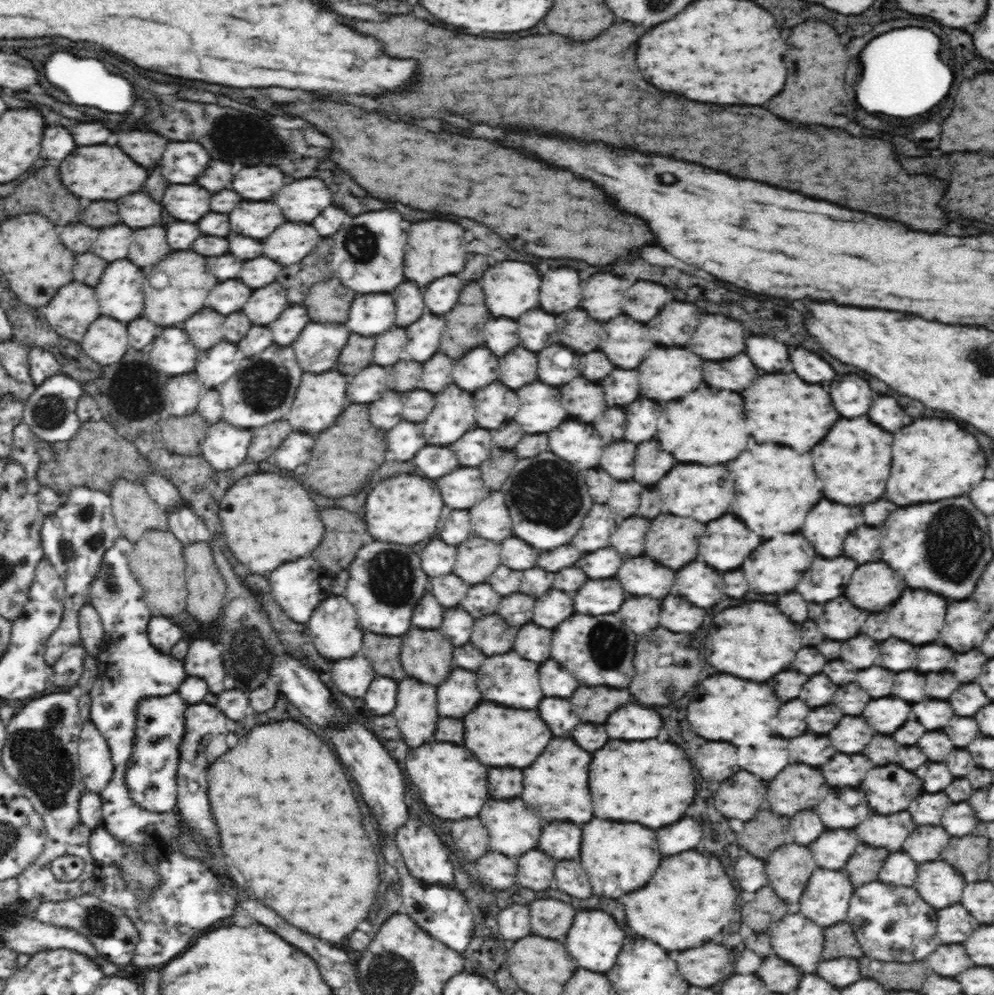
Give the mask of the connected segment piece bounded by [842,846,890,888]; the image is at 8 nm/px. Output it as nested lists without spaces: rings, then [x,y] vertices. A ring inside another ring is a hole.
[[[858,846],[856,854],[848,860],[848,864],[842,868],[853,886],[860,886],[878,880],[878,872],[888,858],[888,850],[884,848],[872,848],[872,846]]]

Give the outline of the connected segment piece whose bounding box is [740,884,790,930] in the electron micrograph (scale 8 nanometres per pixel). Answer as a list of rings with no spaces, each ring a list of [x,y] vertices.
[[[768,884],[757,890],[752,902],[746,902],[742,912],[742,922],[754,930],[764,930],[772,922],[780,920],[784,914],[788,914],[788,904],[776,898],[776,891]]]

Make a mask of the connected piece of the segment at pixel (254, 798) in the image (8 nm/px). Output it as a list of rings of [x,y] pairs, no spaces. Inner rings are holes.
[[[294,720],[256,726],[244,738],[240,738],[240,742],[230,752],[220,756],[210,766],[206,778],[208,778],[208,796],[210,796],[214,820],[218,824],[220,838],[222,838],[222,850],[224,850],[226,858],[242,872],[242,876],[246,878],[248,890],[254,896],[258,896],[264,904],[268,904],[272,910],[276,910],[282,918],[292,922],[292,926],[302,928],[304,932],[314,934],[326,942],[340,942],[342,938],[346,938],[348,934],[352,934],[356,930],[360,920],[368,918],[368,912],[376,900],[376,890],[378,890],[378,856],[376,856],[376,850],[372,848],[372,842],[366,836],[366,830],[362,826],[362,814],[360,814],[354,790],[352,790],[350,782],[346,780],[342,764],[338,762],[338,758],[334,756],[334,752],[328,744],[324,744],[314,732],[306,730],[300,722],[294,722]]]

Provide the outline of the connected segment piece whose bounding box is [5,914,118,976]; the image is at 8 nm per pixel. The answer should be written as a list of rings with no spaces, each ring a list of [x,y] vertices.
[[[29,915],[16,919],[5,933],[8,946],[18,953],[33,955],[50,949],[68,949],[85,954],[100,965],[105,976],[114,976],[118,970],[114,963],[102,958],[96,947],[79,931],[68,927],[48,926]]]

